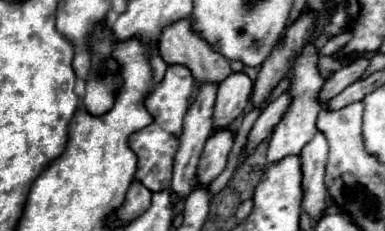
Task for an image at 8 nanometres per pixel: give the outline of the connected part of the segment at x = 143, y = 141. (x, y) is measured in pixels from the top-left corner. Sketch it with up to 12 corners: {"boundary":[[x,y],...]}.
{"boundary":[[168,65],[146,97],[154,123],[130,135],[136,179],[162,191],[196,79]]}

